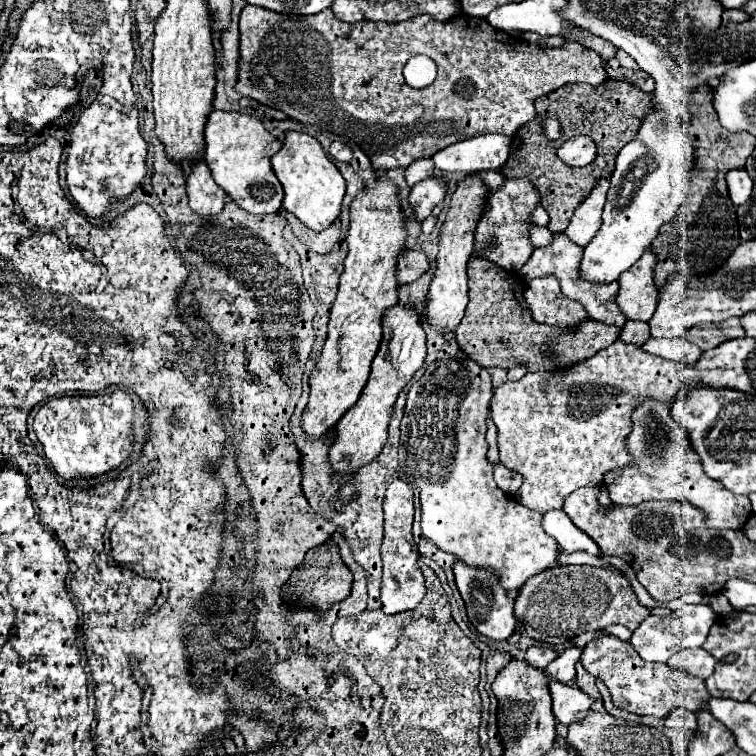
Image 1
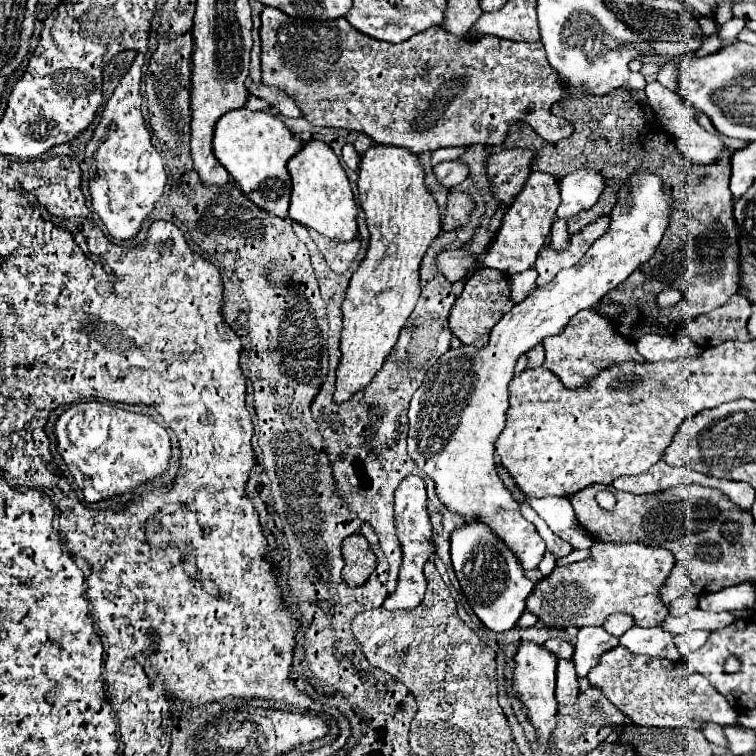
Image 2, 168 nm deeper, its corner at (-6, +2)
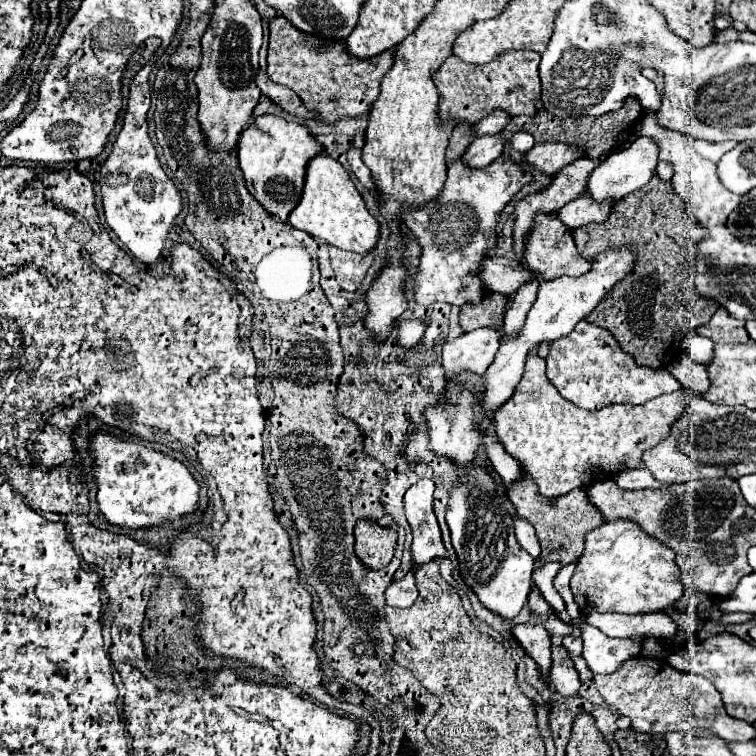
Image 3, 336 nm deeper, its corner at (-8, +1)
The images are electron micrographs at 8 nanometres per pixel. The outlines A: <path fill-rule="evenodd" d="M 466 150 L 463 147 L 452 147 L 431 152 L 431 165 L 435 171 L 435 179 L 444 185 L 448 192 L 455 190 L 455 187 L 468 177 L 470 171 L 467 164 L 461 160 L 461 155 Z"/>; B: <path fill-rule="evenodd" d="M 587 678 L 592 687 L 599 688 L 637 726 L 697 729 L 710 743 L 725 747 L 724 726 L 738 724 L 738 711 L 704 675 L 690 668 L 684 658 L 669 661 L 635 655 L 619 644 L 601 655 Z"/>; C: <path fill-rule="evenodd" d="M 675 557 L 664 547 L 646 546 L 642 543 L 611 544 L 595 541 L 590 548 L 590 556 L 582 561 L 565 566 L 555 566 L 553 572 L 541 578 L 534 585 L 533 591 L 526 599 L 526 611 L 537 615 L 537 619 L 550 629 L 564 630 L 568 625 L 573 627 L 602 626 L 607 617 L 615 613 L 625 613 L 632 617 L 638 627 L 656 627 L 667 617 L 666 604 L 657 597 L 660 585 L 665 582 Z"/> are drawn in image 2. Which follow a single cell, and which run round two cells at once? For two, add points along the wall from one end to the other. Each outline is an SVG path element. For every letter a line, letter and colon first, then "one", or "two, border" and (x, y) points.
A: two, border (460, 159), (445, 160), (433, 166)
B: two, border (723, 726), (712, 721), (706, 721), (700, 729)
C: one

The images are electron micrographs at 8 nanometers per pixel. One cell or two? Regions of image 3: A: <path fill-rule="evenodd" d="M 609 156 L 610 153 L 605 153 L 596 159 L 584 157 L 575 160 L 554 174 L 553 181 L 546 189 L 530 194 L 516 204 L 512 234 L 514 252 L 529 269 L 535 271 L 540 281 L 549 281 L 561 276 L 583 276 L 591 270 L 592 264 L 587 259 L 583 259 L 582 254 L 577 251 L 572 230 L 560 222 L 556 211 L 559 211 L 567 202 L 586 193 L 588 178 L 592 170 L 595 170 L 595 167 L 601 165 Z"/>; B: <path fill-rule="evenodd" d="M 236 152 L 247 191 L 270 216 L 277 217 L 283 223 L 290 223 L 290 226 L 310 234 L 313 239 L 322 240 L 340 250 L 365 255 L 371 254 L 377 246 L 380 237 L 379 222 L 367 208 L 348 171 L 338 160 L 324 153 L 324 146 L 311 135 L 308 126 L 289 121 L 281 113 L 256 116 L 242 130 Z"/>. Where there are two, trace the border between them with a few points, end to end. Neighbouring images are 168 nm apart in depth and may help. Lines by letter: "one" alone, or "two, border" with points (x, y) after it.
A: two, border (555, 213), (539, 212), (533, 218), (534, 225), (525, 237), (523, 259)
B: two, border (323, 153), (319, 152), (307, 164), (302, 193), (299, 201), (289, 212), (288, 222)

